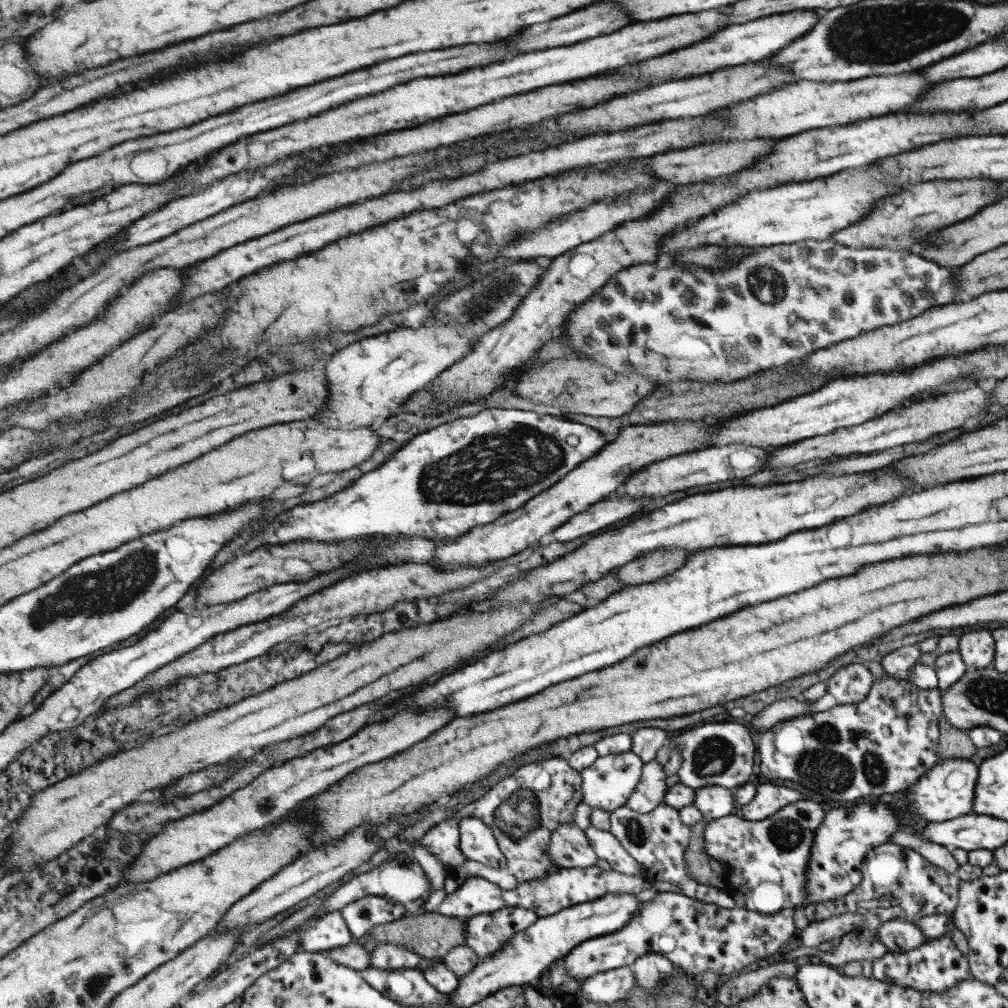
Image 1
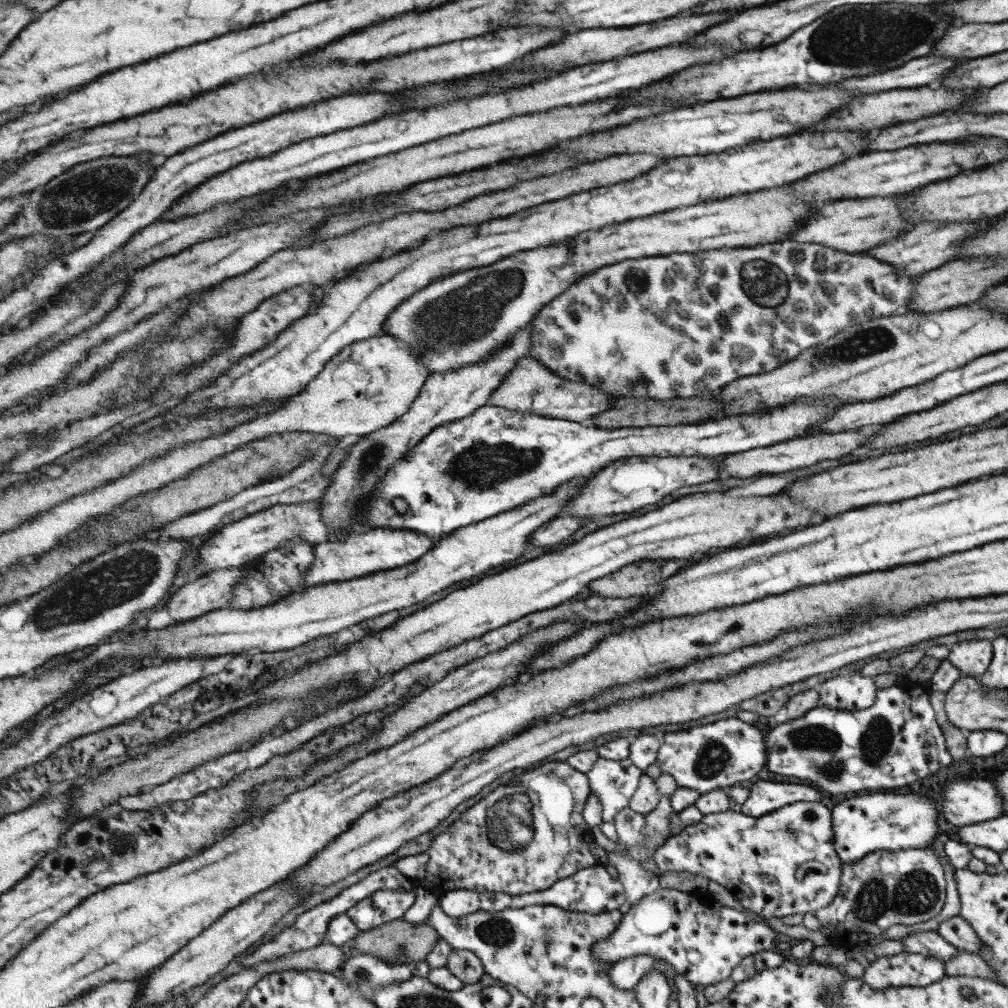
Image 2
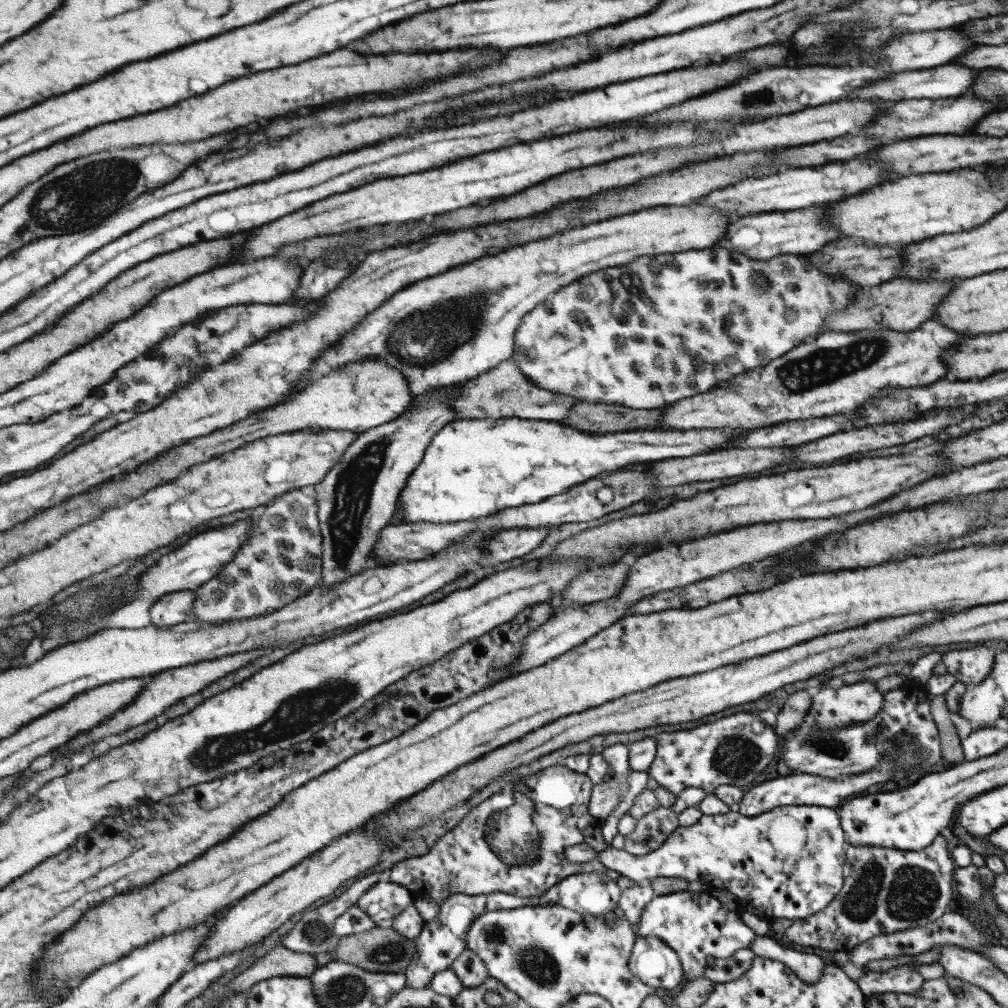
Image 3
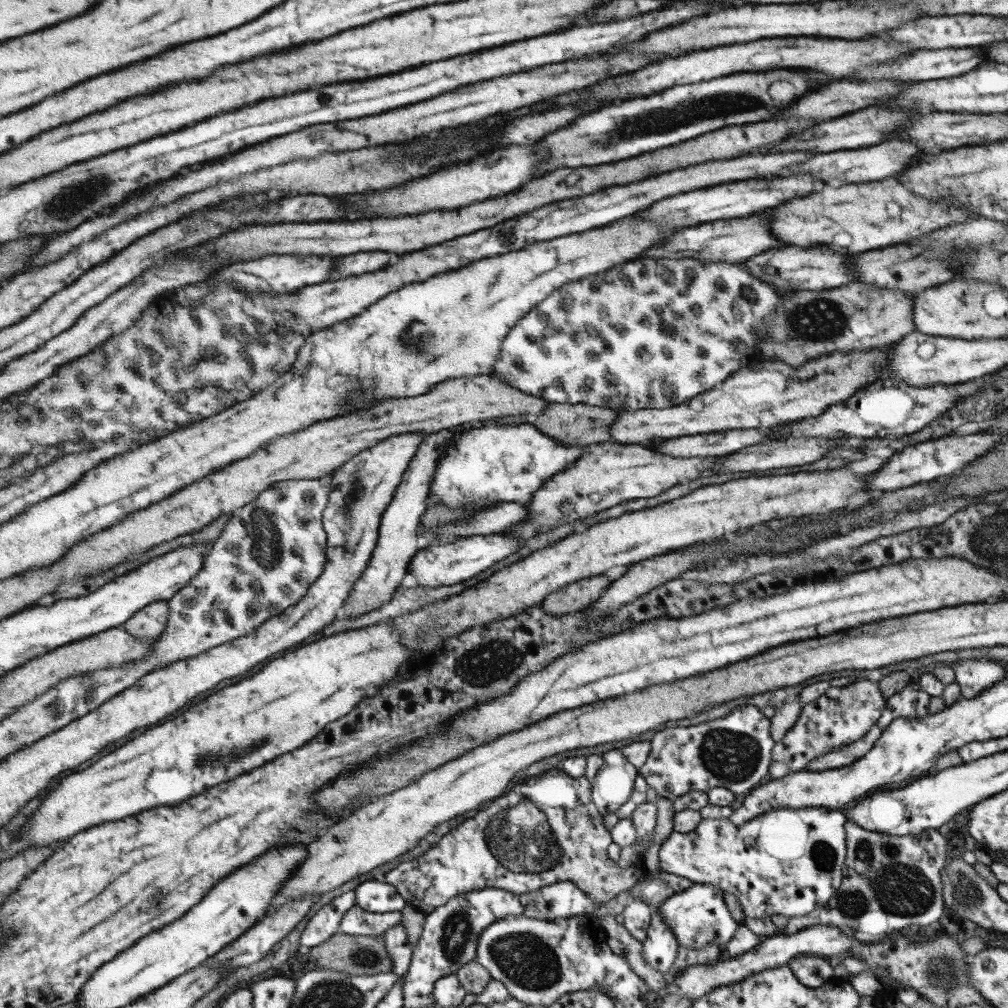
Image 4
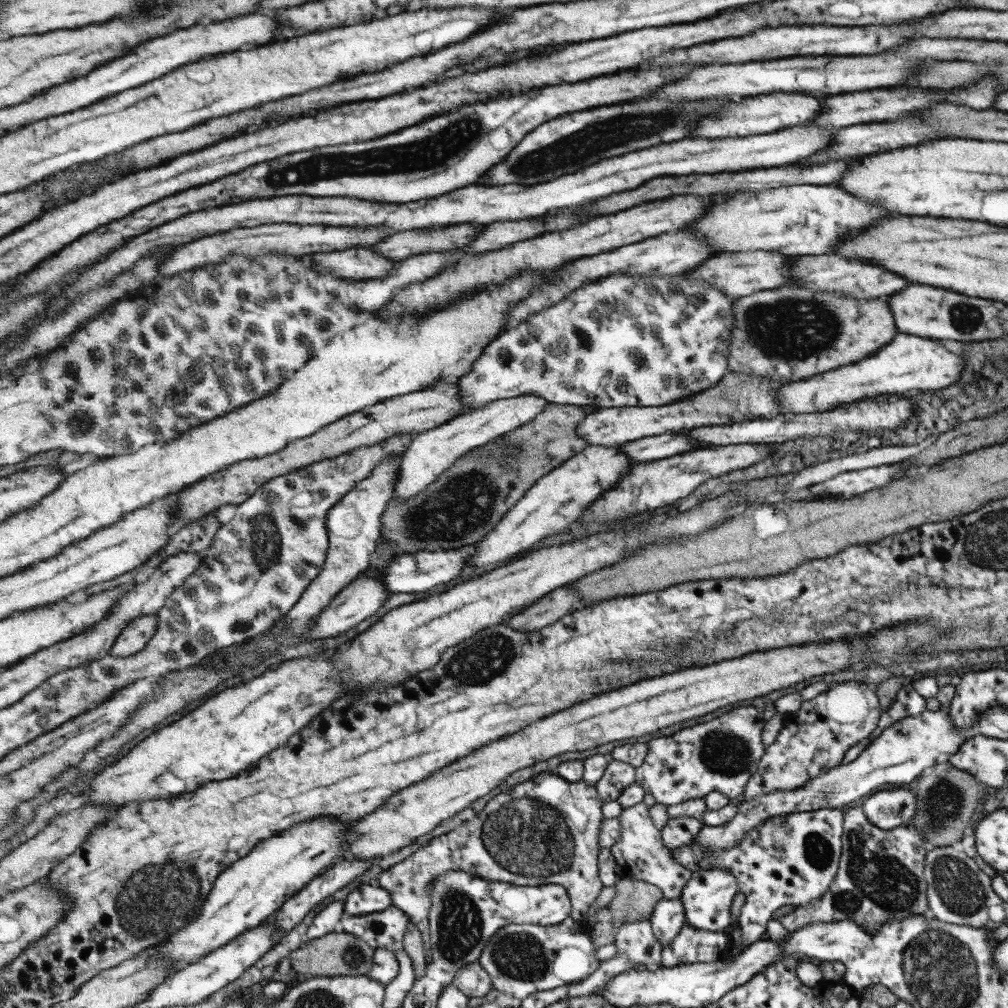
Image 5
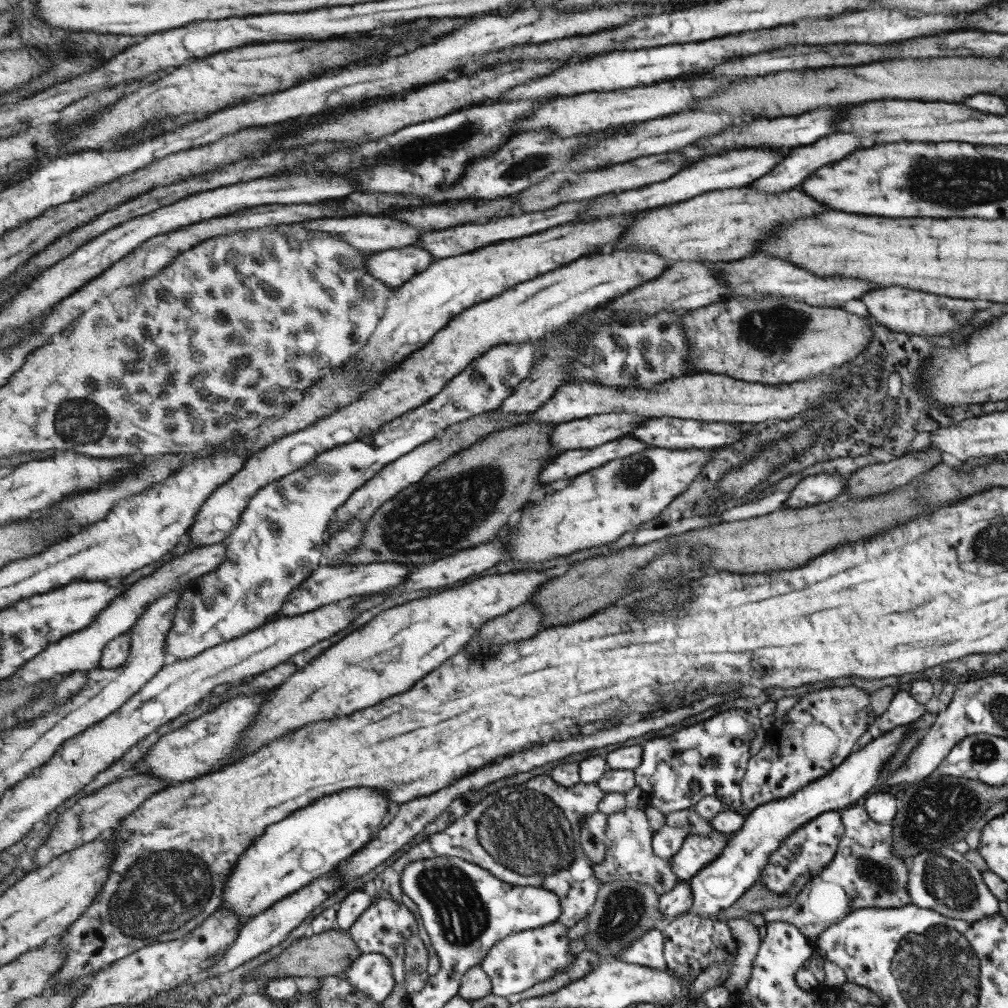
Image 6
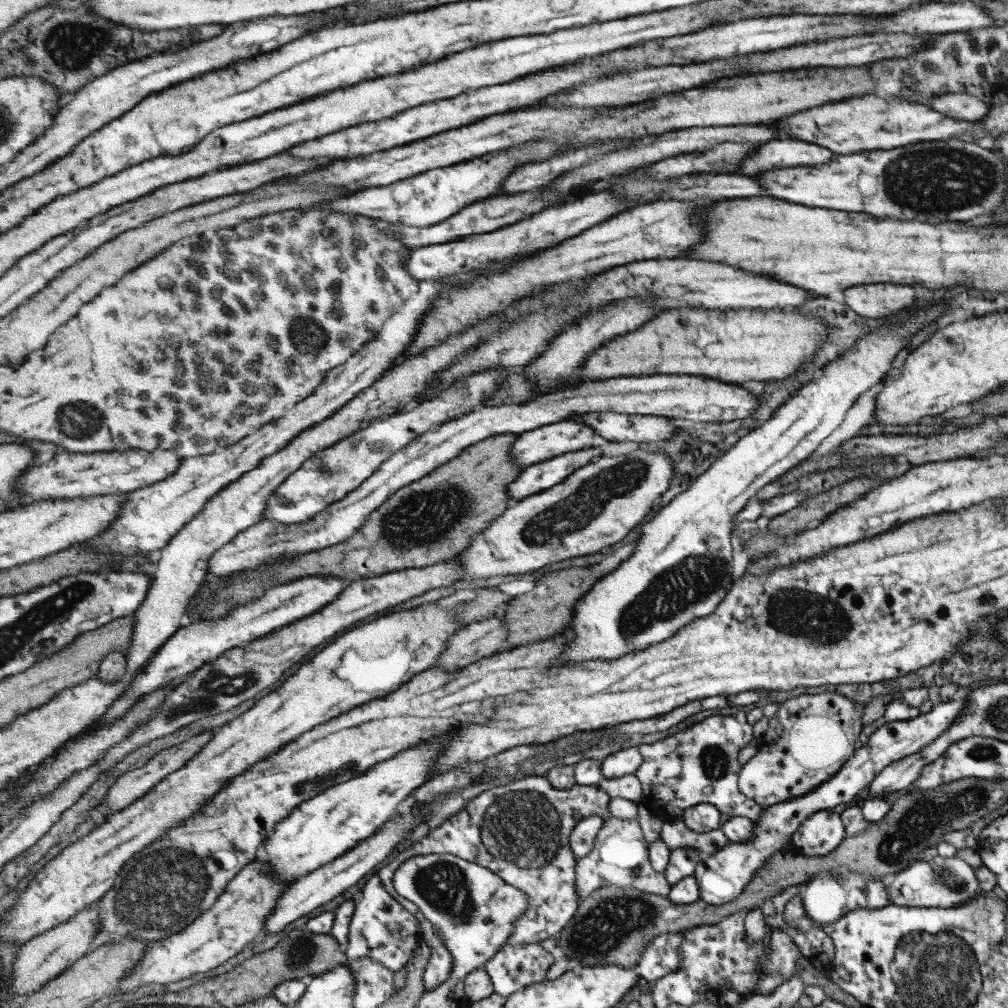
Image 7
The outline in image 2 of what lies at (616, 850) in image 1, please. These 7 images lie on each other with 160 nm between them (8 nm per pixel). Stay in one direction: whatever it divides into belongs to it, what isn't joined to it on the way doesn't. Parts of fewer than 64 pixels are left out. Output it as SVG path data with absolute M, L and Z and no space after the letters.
M605 850L605 852L607 860L618 872L617 879L623 883L627 904L635 904L640 898L659 888L658 877L644 870L639 861L617 851Z

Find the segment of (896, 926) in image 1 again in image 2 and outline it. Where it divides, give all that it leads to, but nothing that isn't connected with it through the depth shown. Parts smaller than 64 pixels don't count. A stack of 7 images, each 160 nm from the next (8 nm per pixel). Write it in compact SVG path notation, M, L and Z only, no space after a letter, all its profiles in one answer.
M921 931L911 933L900 939L904 946L904 952L917 953L941 962L949 960L958 950L948 942L945 942L937 931Z

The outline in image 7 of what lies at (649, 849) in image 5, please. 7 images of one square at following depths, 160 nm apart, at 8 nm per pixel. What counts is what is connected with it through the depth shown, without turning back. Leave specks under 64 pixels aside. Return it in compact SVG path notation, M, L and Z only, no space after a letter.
M604 818L594 838L593 848L585 856L576 859L574 871L579 902L596 888L604 886L629 886L661 897L665 897L670 890L670 884L662 873L655 872L649 864L648 842L644 839L636 819Z

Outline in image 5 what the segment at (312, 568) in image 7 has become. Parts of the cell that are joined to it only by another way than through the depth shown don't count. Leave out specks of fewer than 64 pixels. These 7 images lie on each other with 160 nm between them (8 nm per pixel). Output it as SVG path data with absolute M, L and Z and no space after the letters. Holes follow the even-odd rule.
M549 403L546 406L546 409L536 416L531 422L524 424L521 428L514 430L513 432L504 434L501 438L495 439L494 441L488 442L487 446L477 447L476 449L471 449L466 455L461 456L459 460L457 460L456 464L449 467L442 475L439 475L439 478L436 478L422 493L417 493L415 496L408 498L406 501L402 501L401 499L393 498L393 500L388 504L387 510L384 512L383 516L383 528L382 528L382 538L381 541L388 540L392 546L394 546L394 550L400 553L416 553L421 550L431 550L435 552L436 550L451 550L453 548L461 548L461 546L467 546L467 544L476 545L479 541L481 541L488 532L491 532L497 523L500 520L503 520L503 517L512 509L527 493L528 490L543 478L547 473L550 473L552 470L555 470L562 466L564 462L567 462L569 458L571 458L574 454L580 453L586 447L586 442L583 437L577 433L577 426L581 423L584 418L587 416L588 412L582 410L580 407L575 405L562 405L557 403ZM500 441L508 441L512 443L512 446L518 446L520 451L516 454L517 458L511 459L511 462L505 465L500 465L495 462L496 452L498 452L498 446L500 446Z

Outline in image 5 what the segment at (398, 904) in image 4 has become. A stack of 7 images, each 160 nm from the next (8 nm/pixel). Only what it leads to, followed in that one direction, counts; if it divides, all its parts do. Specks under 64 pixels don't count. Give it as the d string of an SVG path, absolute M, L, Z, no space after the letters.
M363 883L344 900L346 916L383 912L393 904L392 894L379 884Z

